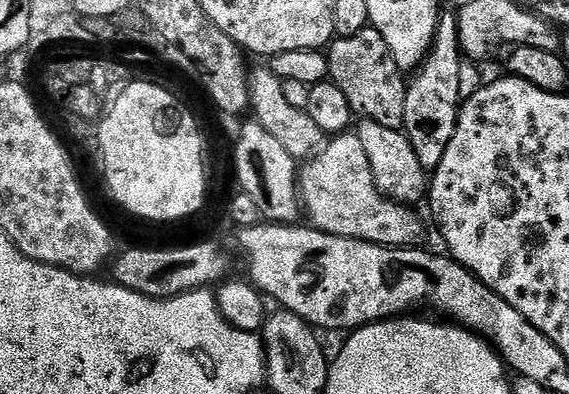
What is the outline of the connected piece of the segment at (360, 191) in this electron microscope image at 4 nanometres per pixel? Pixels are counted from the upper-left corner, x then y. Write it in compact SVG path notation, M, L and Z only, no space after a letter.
M355 132L330 137L299 170L299 193L304 213L316 229L380 246L417 248L425 238L425 226L416 209L406 208L379 192L363 143Z

